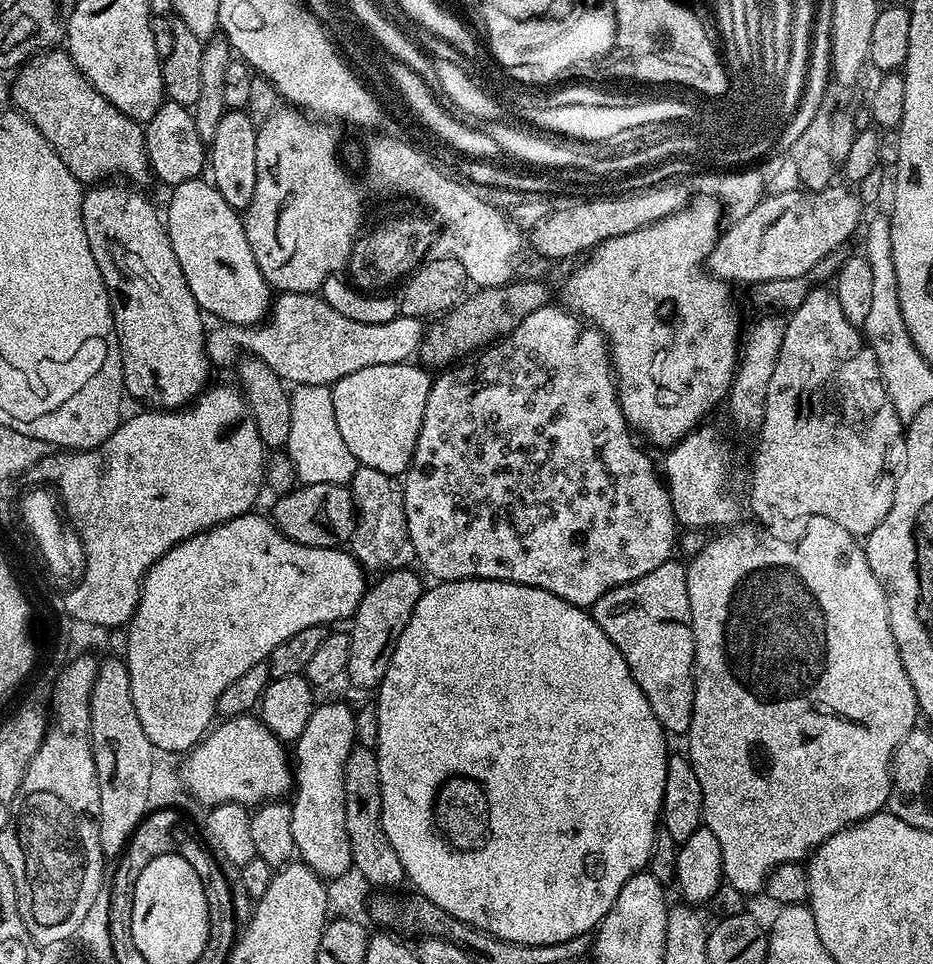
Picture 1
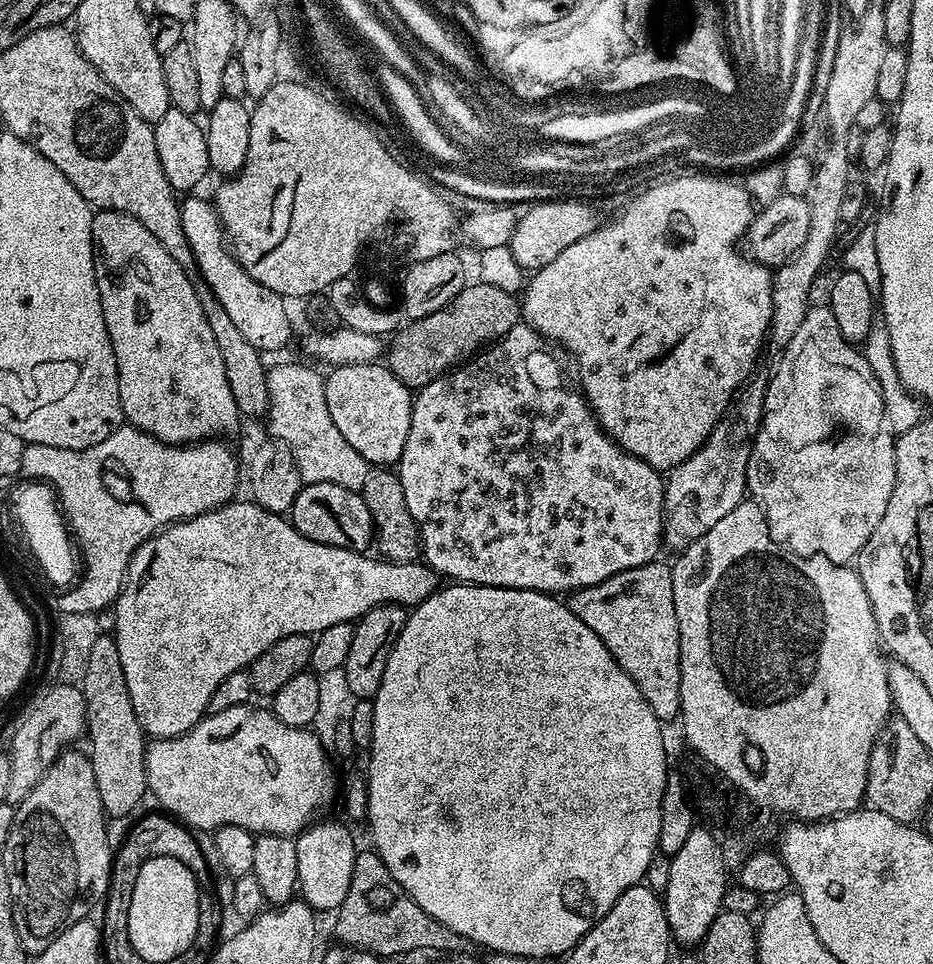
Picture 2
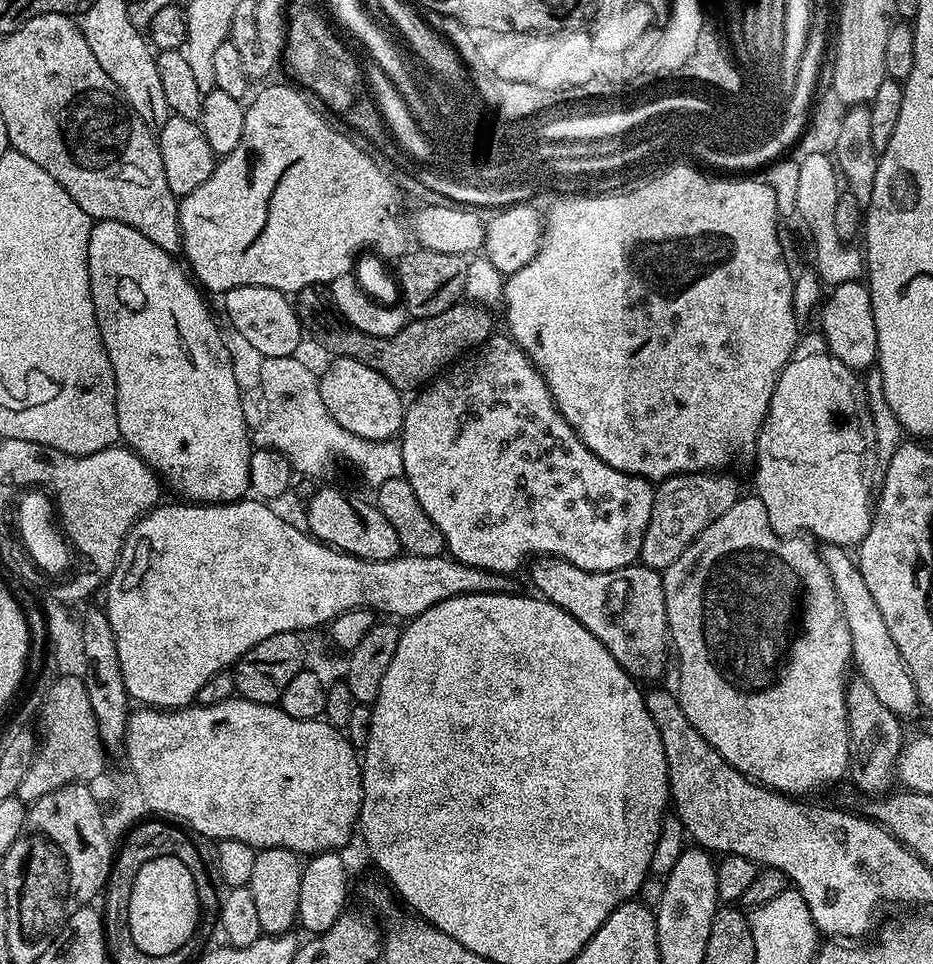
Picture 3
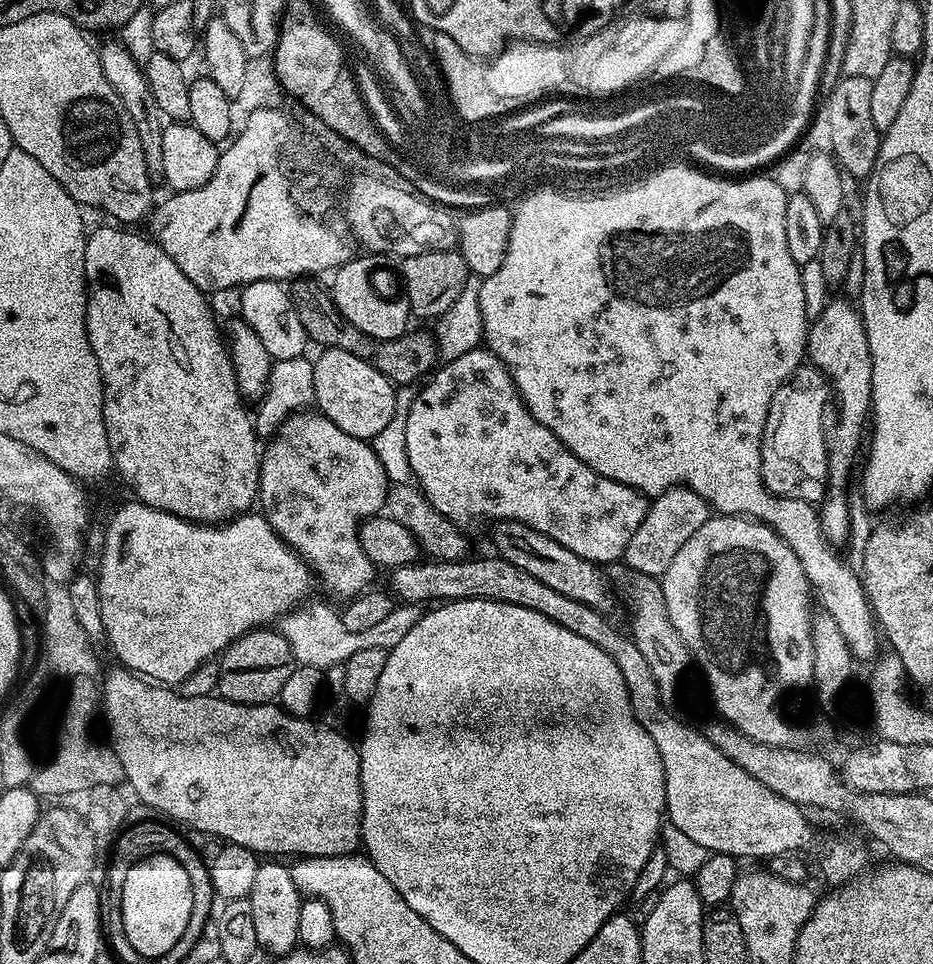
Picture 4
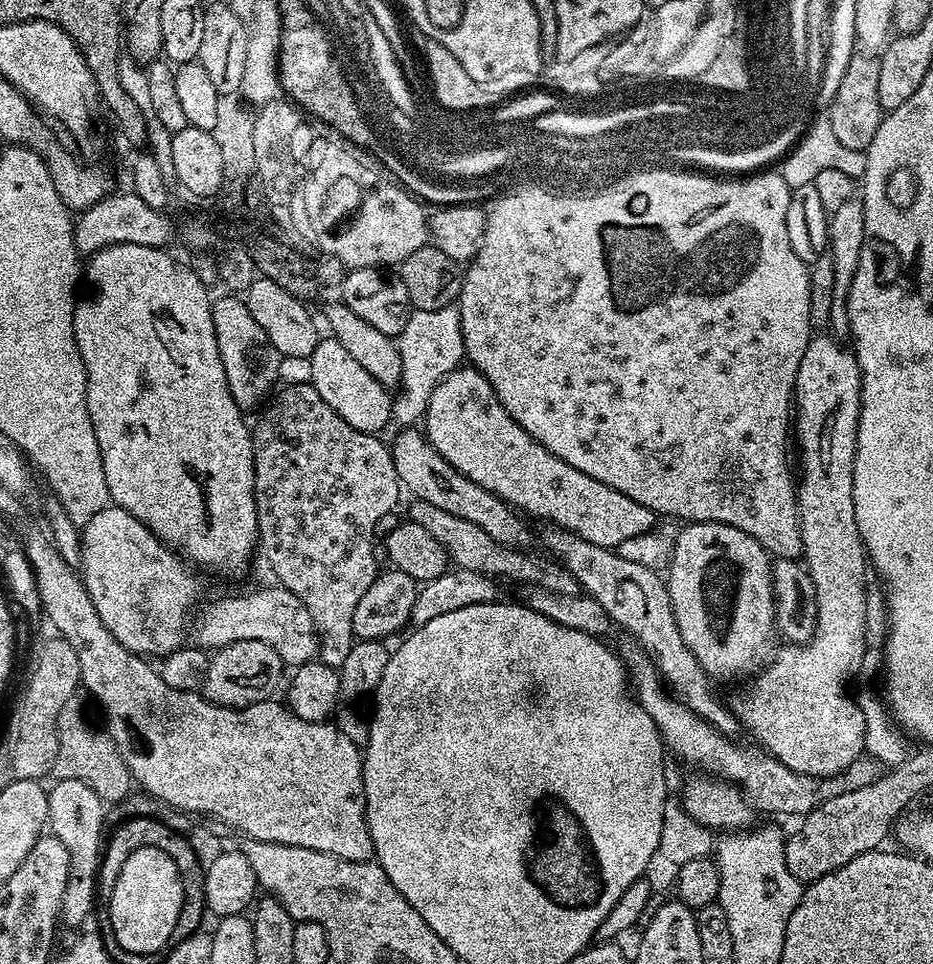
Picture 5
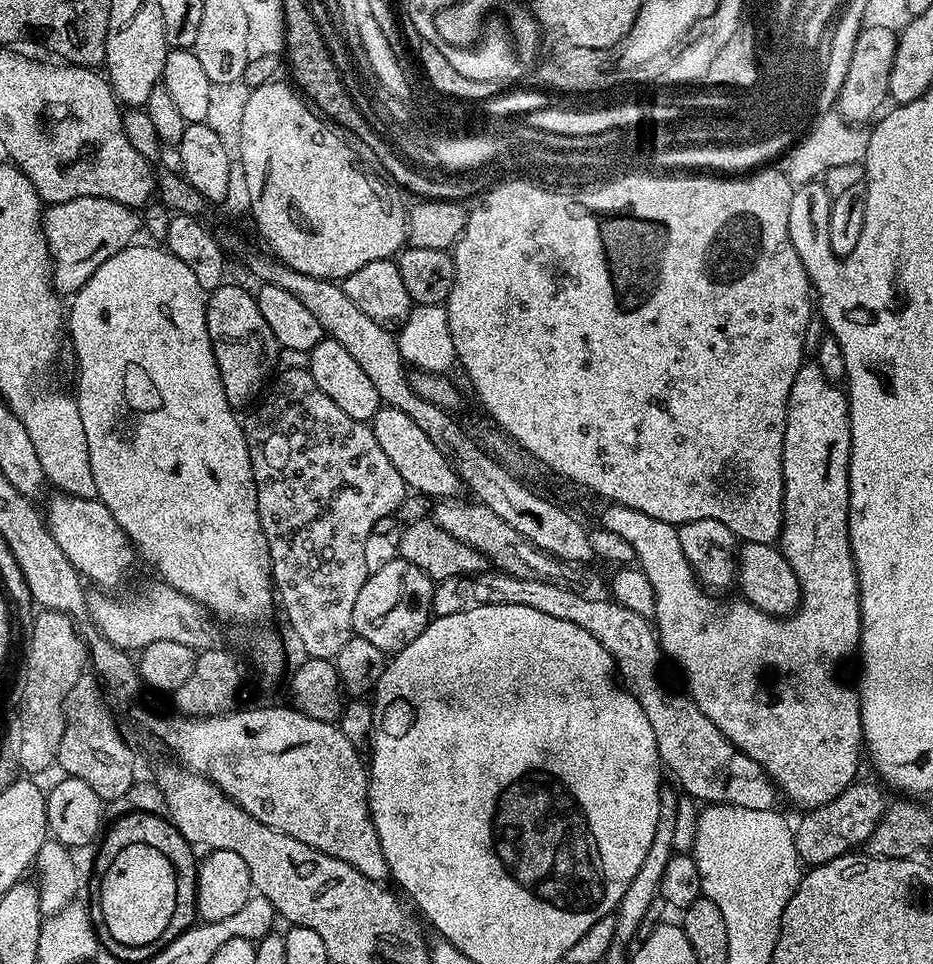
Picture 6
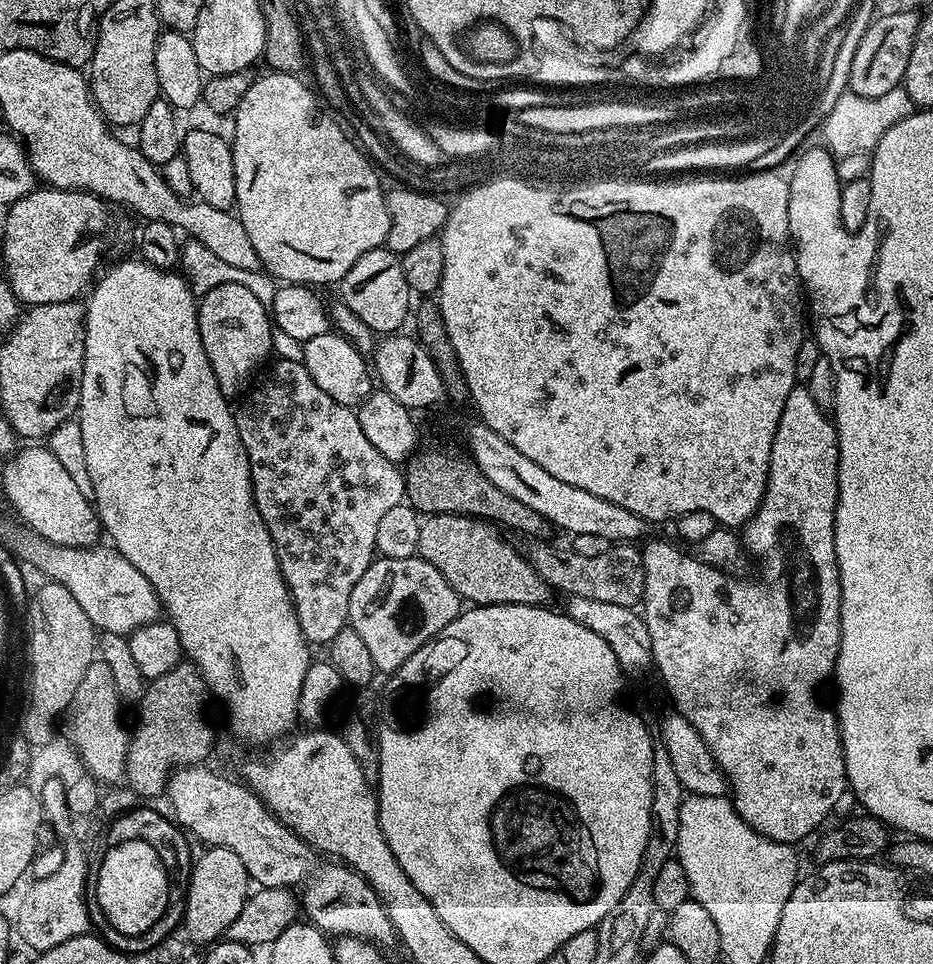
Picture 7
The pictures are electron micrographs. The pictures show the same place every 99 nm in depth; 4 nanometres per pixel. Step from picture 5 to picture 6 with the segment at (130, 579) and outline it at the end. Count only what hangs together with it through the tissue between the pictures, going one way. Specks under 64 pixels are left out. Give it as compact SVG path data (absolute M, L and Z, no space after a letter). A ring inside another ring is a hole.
M67 494L49 495L46 523L54 542L62 546L62 554L70 558L70 562L85 581L99 586L104 590L116 590L120 583L128 576L132 563L138 560L138 553L128 541L128 536L114 522L114 514L106 510L101 500L87 500Z

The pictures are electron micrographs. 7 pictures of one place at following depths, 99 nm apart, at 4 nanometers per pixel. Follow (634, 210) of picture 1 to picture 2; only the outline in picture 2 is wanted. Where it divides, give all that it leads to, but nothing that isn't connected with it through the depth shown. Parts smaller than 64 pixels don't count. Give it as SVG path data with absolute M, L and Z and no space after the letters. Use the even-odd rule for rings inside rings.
M545 200L533 203L528 208L529 212L519 217L513 232L510 247L515 262L523 270L544 268L554 262L554 258L558 258L566 246L574 246L578 238L586 238L586 234L597 228L598 219L592 208L595 207L583 200Z

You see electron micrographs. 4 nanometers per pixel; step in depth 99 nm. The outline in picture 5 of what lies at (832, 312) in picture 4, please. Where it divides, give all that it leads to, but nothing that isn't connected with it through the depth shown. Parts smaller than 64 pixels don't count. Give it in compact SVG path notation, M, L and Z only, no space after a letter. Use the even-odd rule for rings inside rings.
M816 334L806 346L806 354L802 354L802 363L798 366L798 378L796 379L796 391L794 393L794 440L800 443L800 464L804 467L804 481L801 479L798 484L798 511L800 513L800 533L802 534L803 563L806 565L810 578L816 587L816 629L806 644L785 643L775 649L774 655L758 672L751 678L745 679L744 684L732 696L730 710L740 721L743 731L749 732L755 743L769 756L774 757L782 766L790 766L798 774L807 776L837 776L850 762L861 759L865 755L863 735L866 724L863 722L862 710L857 704L855 695L848 696L848 683L854 680L859 670L859 663L862 662L866 634L866 577L870 572L870 564L866 559L864 551L864 540L858 534L858 522L854 522L854 454L856 453L856 435L858 434L858 418L860 417L860 387L862 378L860 377L860 367L856 361L855 351L844 349L845 345L831 334Z

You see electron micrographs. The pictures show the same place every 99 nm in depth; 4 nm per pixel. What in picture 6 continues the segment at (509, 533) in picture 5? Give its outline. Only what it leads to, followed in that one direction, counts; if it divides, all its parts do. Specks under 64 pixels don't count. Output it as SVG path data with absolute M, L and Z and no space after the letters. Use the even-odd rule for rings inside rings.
M381 406L374 414L370 427L374 438L378 438L378 446L382 446L386 458L394 462L398 474L402 474L405 485L413 493L429 498L456 498L461 495L462 483L454 466L444 457L442 450L426 438L423 430L407 414L402 414L402 410Z

